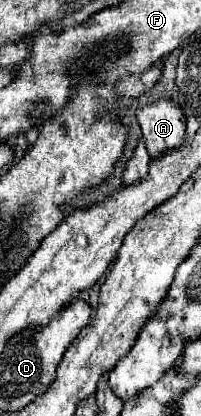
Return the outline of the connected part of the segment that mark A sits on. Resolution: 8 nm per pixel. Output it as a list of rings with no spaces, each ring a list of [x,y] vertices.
[[[169,100],[141,106],[137,110],[137,120],[151,160],[157,160],[185,142],[185,116],[181,108]]]

